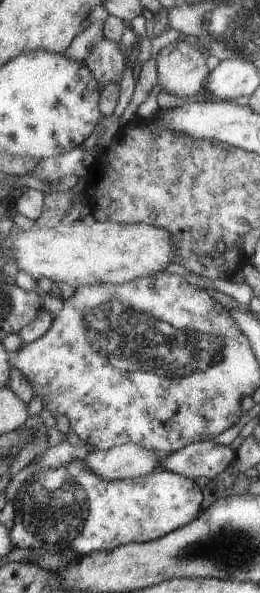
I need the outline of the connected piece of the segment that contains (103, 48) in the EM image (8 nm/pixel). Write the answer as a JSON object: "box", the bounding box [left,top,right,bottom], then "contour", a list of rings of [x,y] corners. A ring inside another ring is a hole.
{"box":[83,37,126,86],"contour":[[[103,37],[99,40],[89,56],[83,60],[83,66],[95,76],[97,86],[107,86],[107,84],[119,84],[122,72],[126,68],[125,56],[119,50],[118,42],[111,42]]]}

